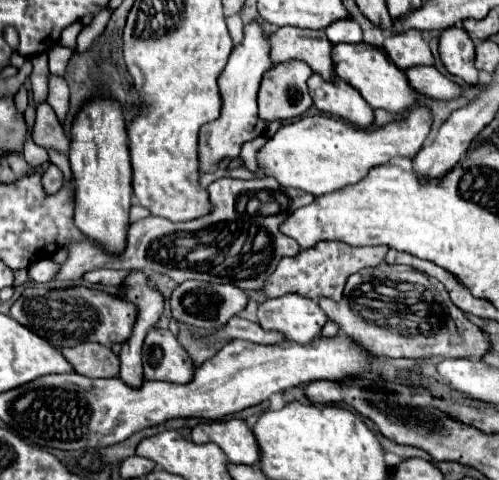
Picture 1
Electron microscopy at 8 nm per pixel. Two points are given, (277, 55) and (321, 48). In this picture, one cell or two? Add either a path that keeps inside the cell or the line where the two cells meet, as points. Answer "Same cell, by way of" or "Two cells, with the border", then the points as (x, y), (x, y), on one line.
Same cell, by way of (299, 47)

